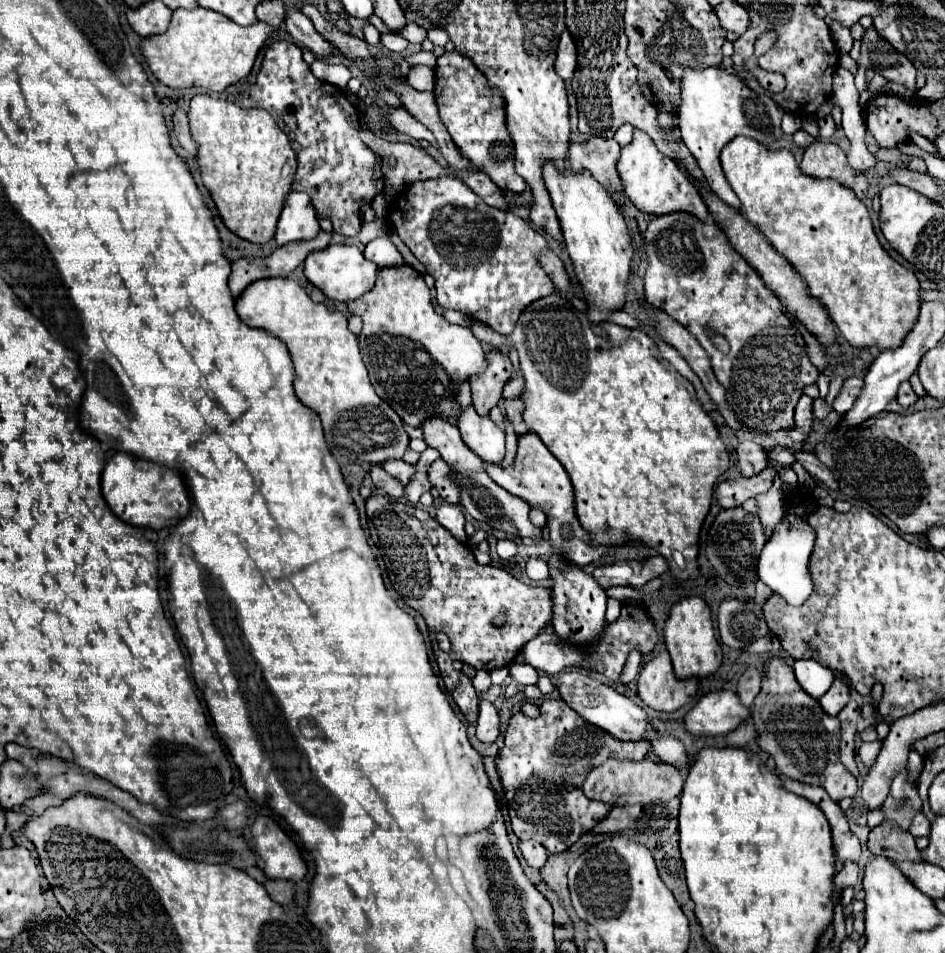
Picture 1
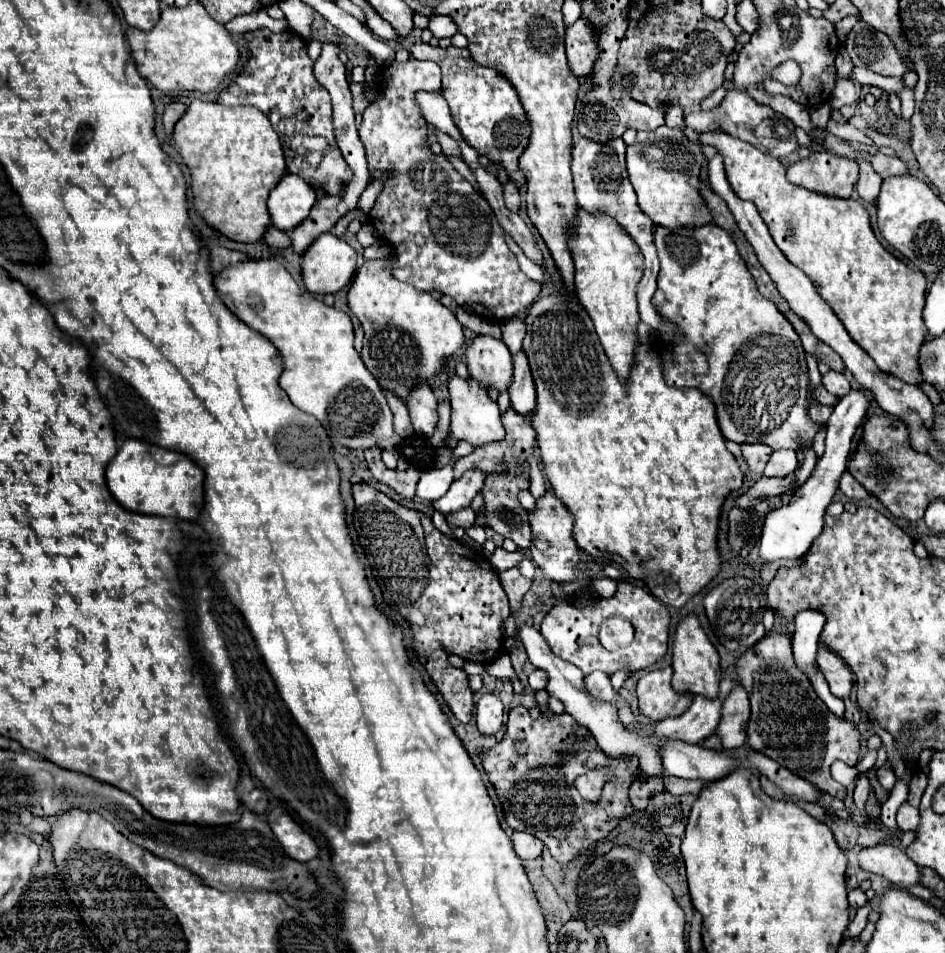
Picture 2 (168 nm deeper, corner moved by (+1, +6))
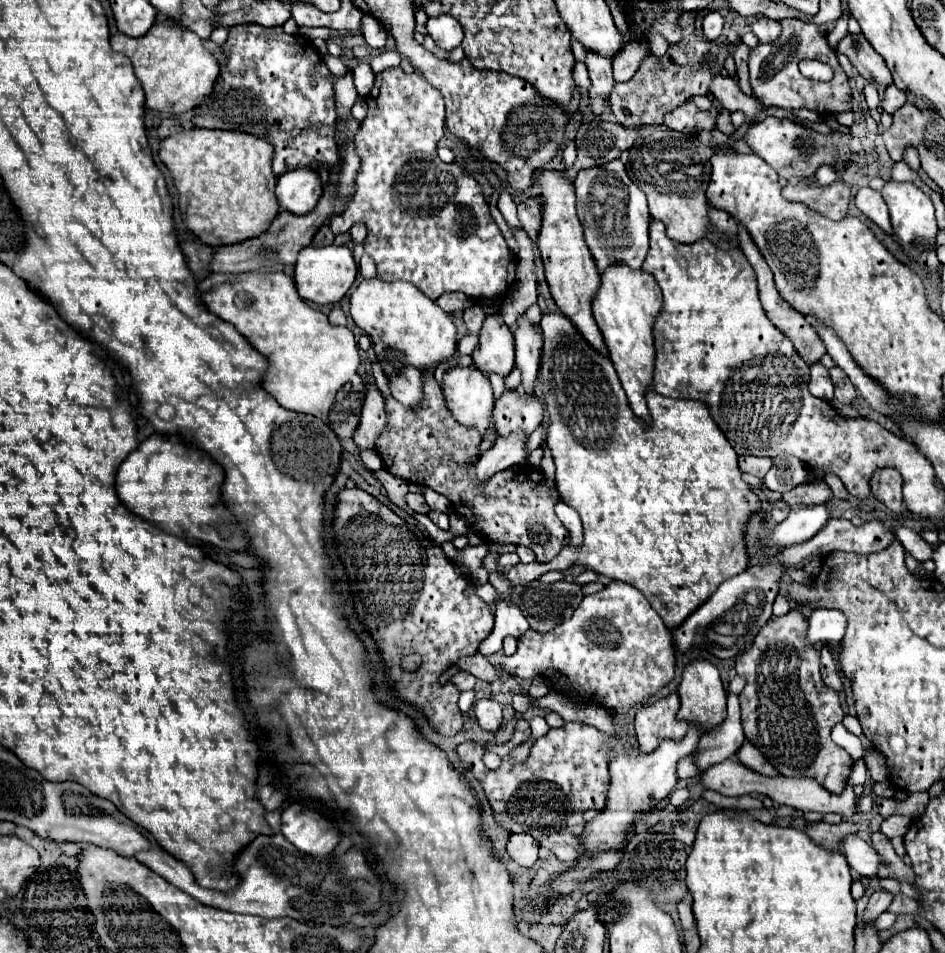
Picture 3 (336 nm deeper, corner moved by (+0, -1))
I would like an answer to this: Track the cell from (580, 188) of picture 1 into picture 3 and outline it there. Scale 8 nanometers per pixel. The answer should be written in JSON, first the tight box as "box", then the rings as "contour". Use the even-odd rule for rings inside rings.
{"box":[593,262,661,422],"contour":[[[621,262],[609,264],[609,268],[601,274],[601,284],[593,298],[593,316],[603,334],[605,346],[609,350],[609,358],[623,384],[629,406],[645,422],[651,422],[645,404],[645,392],[653,382],[651,376],[655,364],[655,346],[653,346],[651,330],[659,310],[661,310],[661,290],[651,274],[643,270],[633,270]]]}

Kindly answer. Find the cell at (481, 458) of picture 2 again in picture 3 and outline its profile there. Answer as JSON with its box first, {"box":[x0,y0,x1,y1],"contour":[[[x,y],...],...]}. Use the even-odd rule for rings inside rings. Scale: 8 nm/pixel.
{"box":[493,390,543,436],"contour":[[[513,390],[503,392],[503,396],[495,402],[493,422],[495,426],[503,426],[503,436],[513,432],[533,434],[543,420],[543,412],[543,404],[537,396],[525,396],[521,390]]]}

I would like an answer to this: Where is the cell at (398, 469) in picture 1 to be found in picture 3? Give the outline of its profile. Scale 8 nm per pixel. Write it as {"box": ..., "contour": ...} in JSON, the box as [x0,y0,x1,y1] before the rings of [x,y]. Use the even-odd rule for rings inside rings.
{"box":[361,450,383,472],"contour":[[[361,450],[361,460],[363,460],[363,464],[365,464],[369,470],[373,470],[373,472],[377,472],[377,470],[381,470],[381,468],[383,468],[383,460],[379,458],[379,454],[377,454],[377,452]]]}

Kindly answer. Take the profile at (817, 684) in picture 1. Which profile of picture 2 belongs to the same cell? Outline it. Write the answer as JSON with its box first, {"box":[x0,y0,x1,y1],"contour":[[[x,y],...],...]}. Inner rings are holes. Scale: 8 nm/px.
{"box":[792,611,844,713],"contour":[[[800,611],[794,617],[794,637],[792,637],[792,647],[794,647],[794,657],[798,667],[810,677],[818,697],[826,703],[826,707],[834,713],[842,713],[844,703],[834,697],[828,689],[826,679],[822,677],[818,665],[816,665],[816,649],[818,649],[818,637],[822,633],[822,627],[826,623],[824,613],[818,611]]]}

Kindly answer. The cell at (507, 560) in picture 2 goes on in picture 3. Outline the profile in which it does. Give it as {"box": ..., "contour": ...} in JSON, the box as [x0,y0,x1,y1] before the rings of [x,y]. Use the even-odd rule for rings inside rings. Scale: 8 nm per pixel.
{"box":[503,314,761,628],"contour":[[[545,314],[541,318],[541,330],[543,354],[539,376],[545,410],[549,414],[545,440],[557,466],[557,492],[561,500],[573,506],[581,516],[583,544],[567,544],[549,564],[519,562],[503,574],[511,584],[529,584],[549,570],[565,570],[573,564],[581,564],[611,580],[635,586],[643,592],[653,610],[657,610],[667,628],[675,628],[695,612],[725,578],[733,578],[747,568],[749,558],[745,552],[743,528],[751,512],[761,508],[761,502],[749,484],[741,480],[737,454],[713,422],[707,404],[699,404],[699,400],[665,398],[651,388],[651,424],[639,422],[627,404],[611,360],[583,338],[567,316]]]}

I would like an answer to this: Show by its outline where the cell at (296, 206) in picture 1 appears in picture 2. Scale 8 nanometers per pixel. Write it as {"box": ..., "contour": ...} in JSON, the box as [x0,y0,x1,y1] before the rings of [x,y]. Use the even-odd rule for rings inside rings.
{"box":[268,173,314,231],"contour":[[[286,173],[272,189],[268,199],[272,225],[282,231],[296,229],[296,225],[300,225],[308,217],[314,203],[314,189],[302,177]]]}

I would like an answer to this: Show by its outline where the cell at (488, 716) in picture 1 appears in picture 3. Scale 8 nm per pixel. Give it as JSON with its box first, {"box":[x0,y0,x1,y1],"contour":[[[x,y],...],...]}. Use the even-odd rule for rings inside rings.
{"box":[475,698,503,732],"contour":[[[481,698],[475,702],[475,718],[483,730],[497,732],[503,724],[503,708],[491,698]]]}

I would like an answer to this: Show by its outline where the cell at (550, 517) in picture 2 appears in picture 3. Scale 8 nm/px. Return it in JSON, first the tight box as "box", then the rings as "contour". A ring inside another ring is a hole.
{"box":[377,372,571,560],"contour":[[[423,372],[425,382],[425,402],[419,410],[403,408],[399,402],[387,404],[387,432],[377,440],[379,456],[383,458],[385,470],[447,496],[453,510],[461,514],[473,532],[495,542],[523,544],[531,548],[537,560],[553,560],[563,544],[571,540],[569,530],[555,516],[553,506],[559,500],[557,490],[549,490],[543,482],[541,470],[523,464],[503,472],[497,472],[487,484],[475,482],[473,464],[479,454],[481,434],[475,428],[465,428],[447,410],[443,392],[435,382],[431,372]]]}

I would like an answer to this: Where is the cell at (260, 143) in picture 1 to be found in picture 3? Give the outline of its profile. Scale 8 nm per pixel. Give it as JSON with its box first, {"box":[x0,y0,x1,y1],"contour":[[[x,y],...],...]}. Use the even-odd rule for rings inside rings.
{"box":[159,128,279,246],"contour":[[[191,128],[161,142],[159,156],[175,178],[185,226],[209,246],[237,244],[263,234],[279,214],[271,162],[273,146],[267,138],[237,130]]]}

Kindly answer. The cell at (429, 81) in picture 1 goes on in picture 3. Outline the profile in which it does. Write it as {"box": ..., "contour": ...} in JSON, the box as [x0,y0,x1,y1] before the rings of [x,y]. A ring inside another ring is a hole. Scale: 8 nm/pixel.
{"box":[331,66,515,300],"contour":[[[397,66],[377,74],[375,86],[367,96],[367,106],[367,118],[355,136],[361,156],[361,170],[355,180],[357,190],[347,210],[331,218],[333,234],[349,232],[355,222],[363,222],[367,226],[365,252],[377,264],[377,278],[411,282],[431,300],[437,300],[445,292],[463,292],[473,300],[505,296],[515,282],[515,260],[489,214],[487,200],[475,178],[463,172],[461,166],[445,164],[437,158],[437,142],[445,132],[445,102],[441,92],[419,72],[405,74]],[[397,144],[409,144],[411,148],[399,152]]]}

